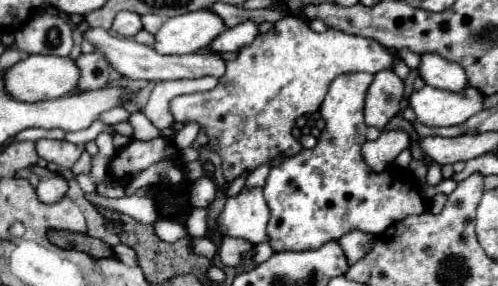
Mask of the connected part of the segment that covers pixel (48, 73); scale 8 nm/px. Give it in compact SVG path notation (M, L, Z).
M30 54L4 72L4 90L20 102L40 102L68 94L72 88L76 88L76 78L78 70L70 58Z

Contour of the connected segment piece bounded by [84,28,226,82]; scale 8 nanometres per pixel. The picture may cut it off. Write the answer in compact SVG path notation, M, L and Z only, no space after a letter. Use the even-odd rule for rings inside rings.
M92 28L84 32L84 38L90 40L110 62L114 70L118 70L126 78L134 80L154 80L154 82L164 82L164 80L182 80L182 78L202 78L202 76L214 76L222 78L226 72L226 62L222 60L220 54L208 50L208 52L194 52L194 54L158 54L154 48L138 44L134 38L116 38L110 32L102 28Z

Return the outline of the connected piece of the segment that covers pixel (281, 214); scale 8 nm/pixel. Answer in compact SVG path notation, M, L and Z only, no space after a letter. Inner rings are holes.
M356 72L356 74L342 74L332 84L330 90L320 106L320 114L326 120L326 130L318 138L318 146L312 150L302 150L300 154L286 158L282 164L272 166L266 186L264 186L264 198L270 208L270 220L266 226L268 232L268 244L274 252L282 250L314 250L330 240L340 240L344 234L352 230L360 230L366 234L382 234L390 224L404 220L412 214L422 214L426 210L426 204L422 200L422 194L418 186L414 186L412 180L408 180L402 172L372 172L366 162L362 160L360 146L366 140L366 124L362 116L366 90L372 82L372 74Z

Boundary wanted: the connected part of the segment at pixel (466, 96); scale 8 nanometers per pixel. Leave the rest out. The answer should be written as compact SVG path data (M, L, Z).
M424 84L408 98L408 106L416 114L416 122L424 126L456 126L482 110L482 94L468 88L464 94L436 90Z

